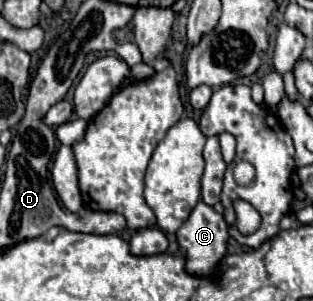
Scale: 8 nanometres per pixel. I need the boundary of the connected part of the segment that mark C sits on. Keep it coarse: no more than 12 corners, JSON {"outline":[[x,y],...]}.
{"outline":[[202,199],[178,229],[186,271],[214,275],[228,227]]}

